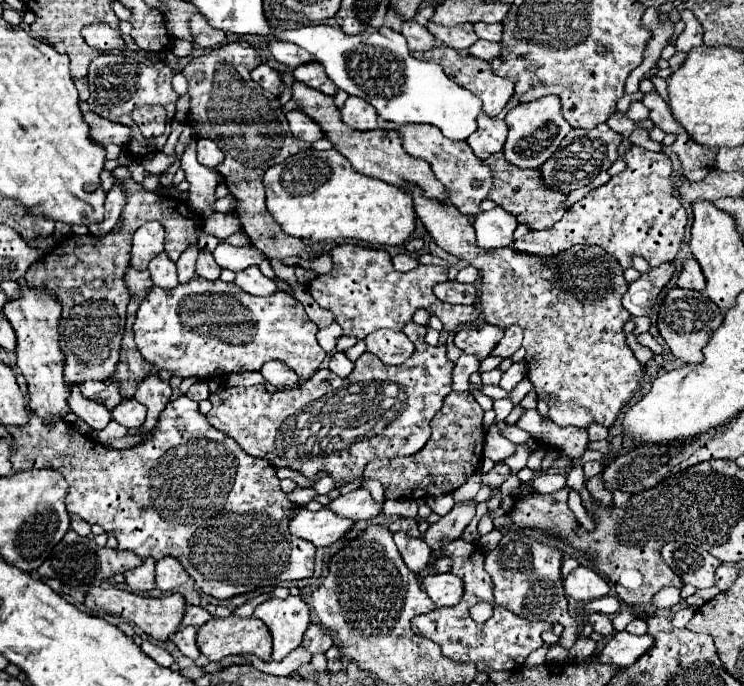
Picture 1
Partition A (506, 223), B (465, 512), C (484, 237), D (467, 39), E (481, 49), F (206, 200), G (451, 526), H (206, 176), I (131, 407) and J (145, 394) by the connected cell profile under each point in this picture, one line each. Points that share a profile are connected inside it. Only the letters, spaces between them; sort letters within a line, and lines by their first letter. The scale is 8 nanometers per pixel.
A C
B G
D
E
F H
I
J

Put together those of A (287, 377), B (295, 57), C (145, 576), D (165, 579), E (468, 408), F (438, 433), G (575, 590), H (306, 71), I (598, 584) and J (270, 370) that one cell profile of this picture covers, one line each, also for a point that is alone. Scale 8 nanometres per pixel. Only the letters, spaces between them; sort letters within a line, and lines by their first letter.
A J
B
C
D
E F
G I
H

